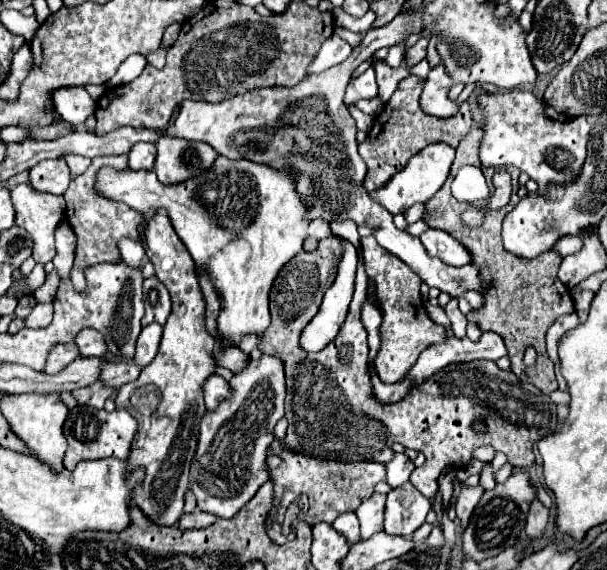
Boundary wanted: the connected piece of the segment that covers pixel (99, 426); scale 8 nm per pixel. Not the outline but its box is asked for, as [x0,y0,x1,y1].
[63,406,137,470]

